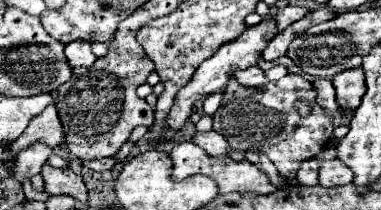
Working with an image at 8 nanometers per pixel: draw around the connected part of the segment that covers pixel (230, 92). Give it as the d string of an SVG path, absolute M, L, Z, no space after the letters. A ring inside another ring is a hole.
M286 74L278 82L268 82L262 88L246 88L232 80L226 86L220 108L214 114L214 130L220 132L234 150L240 152L264 152L278 168L284 178L294 178L300 162L314 158L332 138L332 130L340 124L348 124L352 112L342 112L344 116L332 118L322 112L316 104L316 90L308 88L310 82L298 74ZM296 102L310 102L310 114L300 116Z

